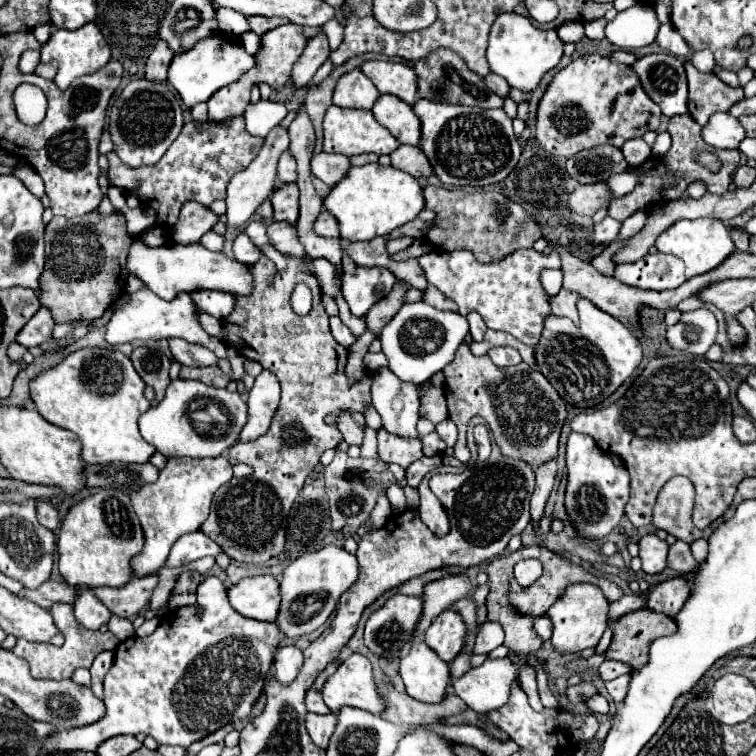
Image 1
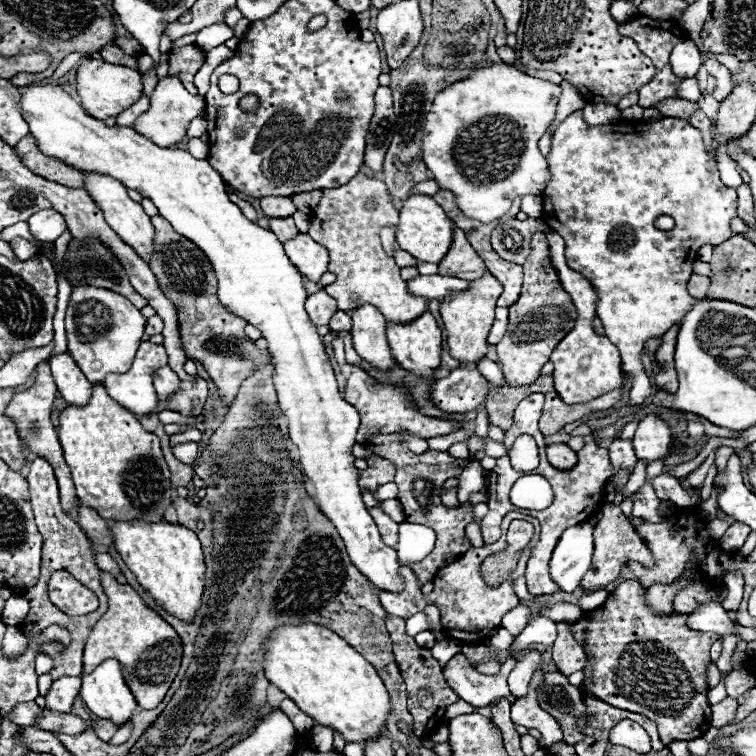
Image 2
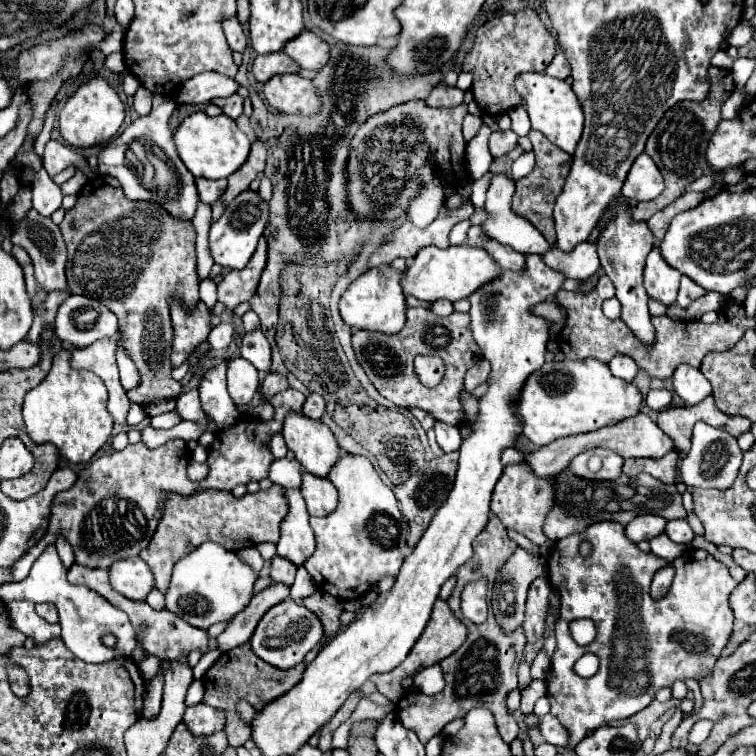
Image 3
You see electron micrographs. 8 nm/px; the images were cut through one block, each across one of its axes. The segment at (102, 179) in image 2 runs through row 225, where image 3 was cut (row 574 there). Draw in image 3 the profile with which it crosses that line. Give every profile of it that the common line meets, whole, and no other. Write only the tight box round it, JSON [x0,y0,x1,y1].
[108,556,154,600]

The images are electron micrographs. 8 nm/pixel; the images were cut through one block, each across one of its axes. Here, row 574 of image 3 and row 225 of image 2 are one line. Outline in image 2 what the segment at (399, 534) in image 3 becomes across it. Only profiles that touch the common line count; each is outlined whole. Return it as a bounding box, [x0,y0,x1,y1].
[310,174,426,322]

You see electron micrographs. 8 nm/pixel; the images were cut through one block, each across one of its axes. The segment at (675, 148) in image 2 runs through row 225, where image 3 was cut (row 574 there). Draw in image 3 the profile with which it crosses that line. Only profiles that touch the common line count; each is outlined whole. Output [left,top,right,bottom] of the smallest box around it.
[546,522,738,748]

